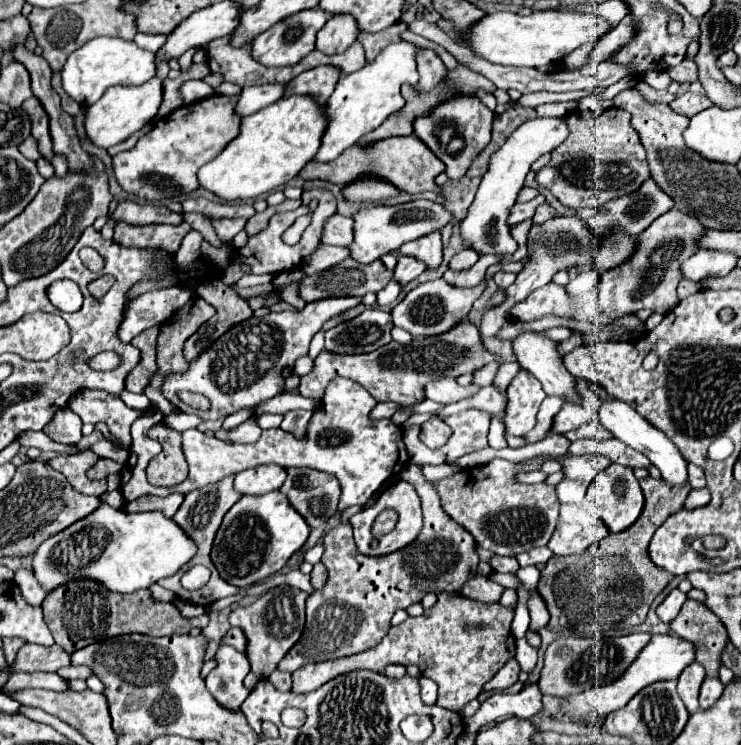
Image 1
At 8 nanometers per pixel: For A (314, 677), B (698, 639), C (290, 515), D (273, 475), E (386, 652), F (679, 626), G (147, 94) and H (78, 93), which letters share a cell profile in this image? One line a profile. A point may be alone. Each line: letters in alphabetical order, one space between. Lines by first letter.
A E
B F
C
D
G
H

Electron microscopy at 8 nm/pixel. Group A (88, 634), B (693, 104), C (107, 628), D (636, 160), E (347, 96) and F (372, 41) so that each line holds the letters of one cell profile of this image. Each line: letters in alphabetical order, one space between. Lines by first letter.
A C
B
D
E
F

